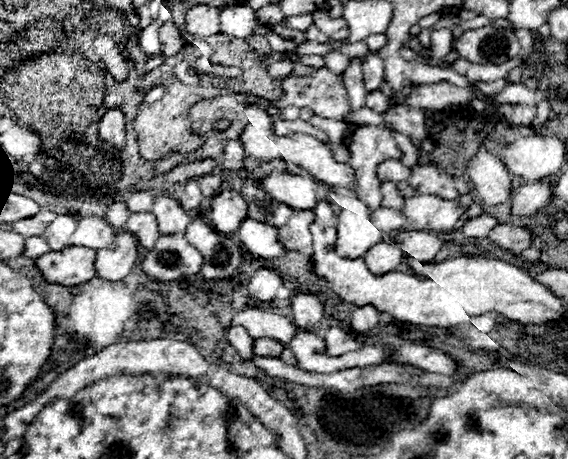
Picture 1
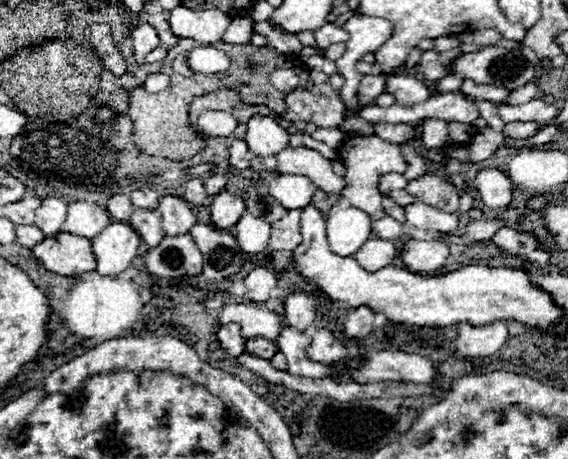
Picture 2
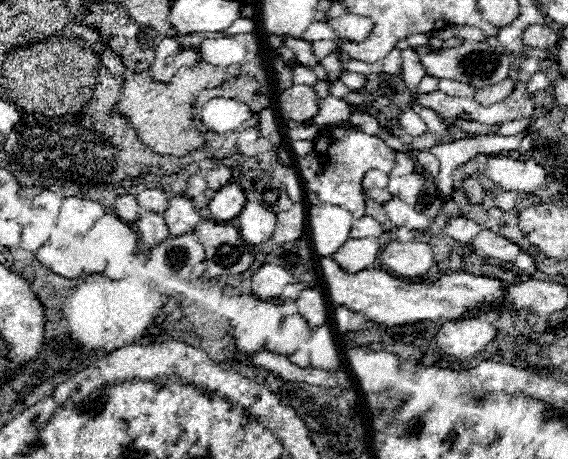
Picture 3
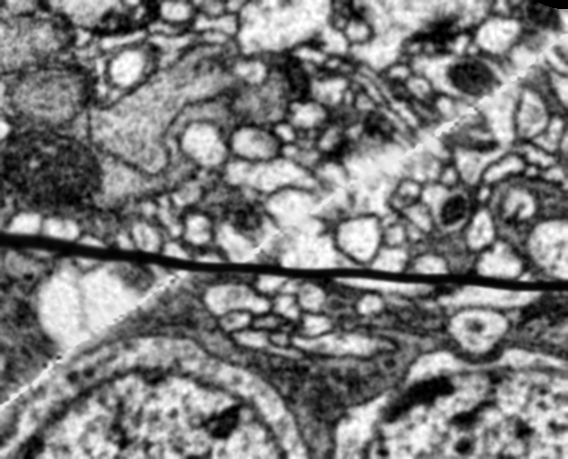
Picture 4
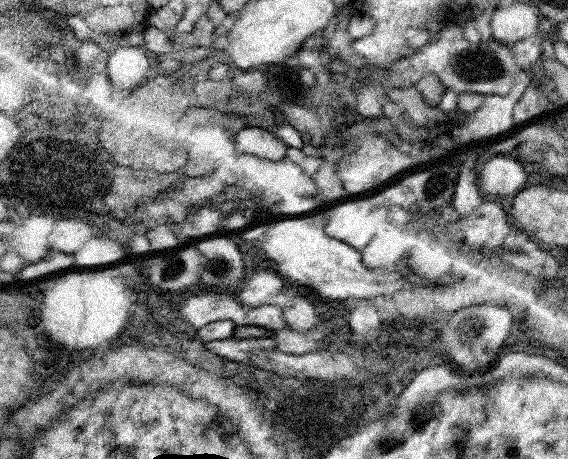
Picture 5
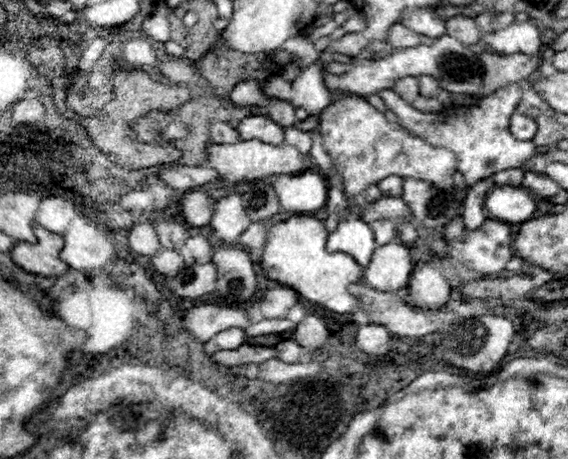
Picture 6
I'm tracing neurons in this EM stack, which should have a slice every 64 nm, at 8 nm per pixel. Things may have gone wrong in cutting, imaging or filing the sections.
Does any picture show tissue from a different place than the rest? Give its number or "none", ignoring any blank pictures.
none

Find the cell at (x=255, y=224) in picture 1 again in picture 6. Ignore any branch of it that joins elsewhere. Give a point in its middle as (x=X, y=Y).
(x=229, y=222)

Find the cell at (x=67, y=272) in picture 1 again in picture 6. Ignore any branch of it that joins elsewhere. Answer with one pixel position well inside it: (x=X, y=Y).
(x=45, y=258)

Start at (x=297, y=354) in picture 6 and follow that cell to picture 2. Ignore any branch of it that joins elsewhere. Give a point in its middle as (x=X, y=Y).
(x=325, y=348)

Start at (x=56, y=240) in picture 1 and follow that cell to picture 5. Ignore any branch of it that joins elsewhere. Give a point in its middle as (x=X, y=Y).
(x=32, y=237)

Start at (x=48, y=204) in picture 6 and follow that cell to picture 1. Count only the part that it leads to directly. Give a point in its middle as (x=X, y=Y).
(x=90, y=231)

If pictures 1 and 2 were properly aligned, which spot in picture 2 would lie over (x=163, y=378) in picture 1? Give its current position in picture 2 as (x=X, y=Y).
(x=159, y=372)

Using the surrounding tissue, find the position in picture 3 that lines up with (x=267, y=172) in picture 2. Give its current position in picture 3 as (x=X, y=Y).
(x=278, y=163)

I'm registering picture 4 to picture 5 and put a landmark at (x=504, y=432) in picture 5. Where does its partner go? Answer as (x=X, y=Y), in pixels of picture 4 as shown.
(x=515, y=414)

